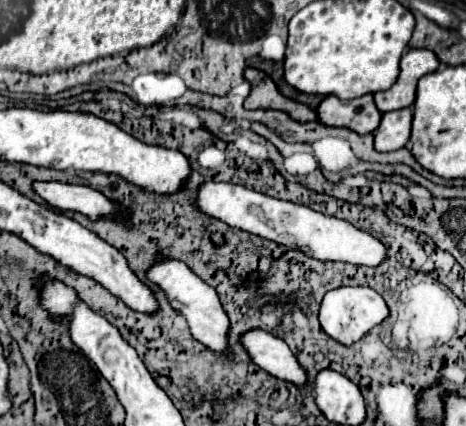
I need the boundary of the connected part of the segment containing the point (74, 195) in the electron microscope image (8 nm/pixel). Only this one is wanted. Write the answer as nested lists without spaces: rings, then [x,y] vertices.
[[[34,182],[34,190],[54,208],[58,210],[74,210],[82,212],[84,216],[98,220],[106,214],[124,214],[118,202],[108,200],[94,188],[88,186],[74,186],[62,182]]]

